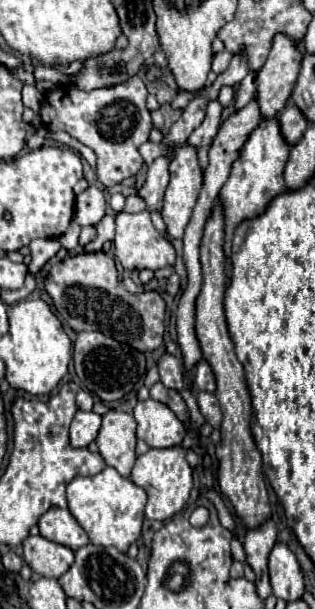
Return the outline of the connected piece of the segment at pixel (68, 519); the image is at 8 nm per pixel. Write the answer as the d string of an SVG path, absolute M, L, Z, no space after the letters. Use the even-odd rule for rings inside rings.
M50 508L48 512L44 512L40 516L38 528L44 538L70 546L72 550L78 550L80 546L88 544L86 532L70 514L70 510L64 510L64 508Z

